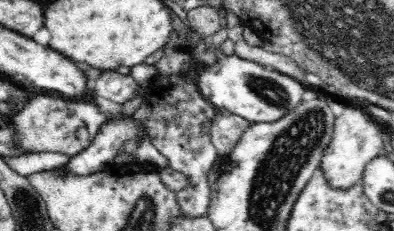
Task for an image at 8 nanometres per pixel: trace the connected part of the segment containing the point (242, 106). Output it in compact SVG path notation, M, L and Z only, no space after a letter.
M222 52L217 55L217 65L209 69L205 67L198 78L198 87L202 95L217 110L240 116L252 126L261 123L276 123L302 104L307 86L301 81L260 64L242 60L237 55L225 56Z

